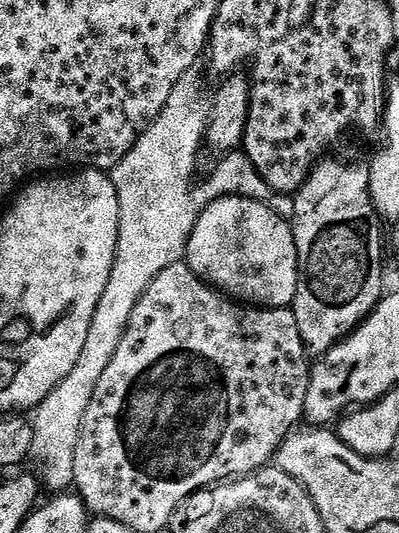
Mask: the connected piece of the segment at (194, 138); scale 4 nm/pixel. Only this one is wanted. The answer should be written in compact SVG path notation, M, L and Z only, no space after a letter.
M192 70L184 74L179 79L177 86L173 86L173 94L169 94L169 102L161 110L161 114L153 121L151 125L143 131L143 136L133 146L133 150L129 150L129 154L122 160L117 167L110 169L109 175L113 186L117 190L117 202L119 203L119 237L117 238L117 254L115 255L115 261L113 262L113 270L109 274L109 286L105 286L105 294L101 294L101 302L97 302L97 314L93 314L93 326L89 326L89 338L85 338L85 350L81 350L81 358L77 358L77 366L73 366L73 370L69 370L69 374L65 374L65 378L61 381L58 386L52 390L52 392L46 396L45 399L40 402L33 410L33 423L35 429L33 430L33 450L31 456L33 460L39 463L39 472L37 471L38 479L41 481L42 487L47 488L51 491L51 494L59 494L64 490L70 489L75 483L73 478L73 458L77 454L77 442L81 438L81 426L85 422L85 410L89 410L89 402L93 402L93 390L97 390L97 381L101 378L101 374L105 374L105 369L109 367L109 362L113 358L113 354L117 354L117 346L121 342L121 338L125 334L125 330L129 326L129 318L133 318L133 310L137 306L137 302L141 298L141 294L145 294L145 290L149 290L149 286L153 282L153 278L157 278L157 274L161 274L161 270L165 270L169 266L180 263L187 255L187 243L190 240L190 236L193 234L194 226L198 221L199 216L202 214L203 209L213 203L216 199L221 196L248 196L250 199L261 200L264 202L270 201L269 205L277 215L284 218L291 218L295 215L294 203L291 203L288 199L273 196L273 190L269 187L266 181L263 180L260 173L251 165L251 160L242 151L236 150L230 154L224 155L223 160L215 169L211 172L211 177L204 182L200 188L194 188L191 183L195 180L195 163L199 160L199 147L202 149L205 144L205 137L207 134L207 121L211 114L211 104L209 103L209 92L203 89L203 80L198 76L198 71Z

